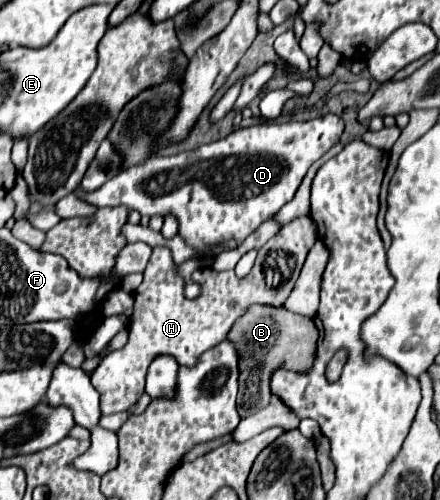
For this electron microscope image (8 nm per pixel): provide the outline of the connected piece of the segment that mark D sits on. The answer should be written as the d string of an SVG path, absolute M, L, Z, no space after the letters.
M324 115L318 119L310 119L304 123L288 121L288 123L276 123L276 125L258 125L248 127L242 131L234 131L228 137L200 145L196 151L178 153L172 157L160 157L152 155L146 159L146 163L140 163L138 167L130 167L104 183L98 191L86 193L80 187L76 187L78 199L94 205L94 207L118 207L126 205L128 209L138 211L140 215L166 215L172 213L178 219L180 235L198 251L208 251L208 247L218 245L228 239L236 239L242 243L262 221L266 221L270 215L278 213L282 205L286 205L294 193L298 191L308 167L318 161L332 145L340 141L340 135L344 131L344 121L338 115Z

